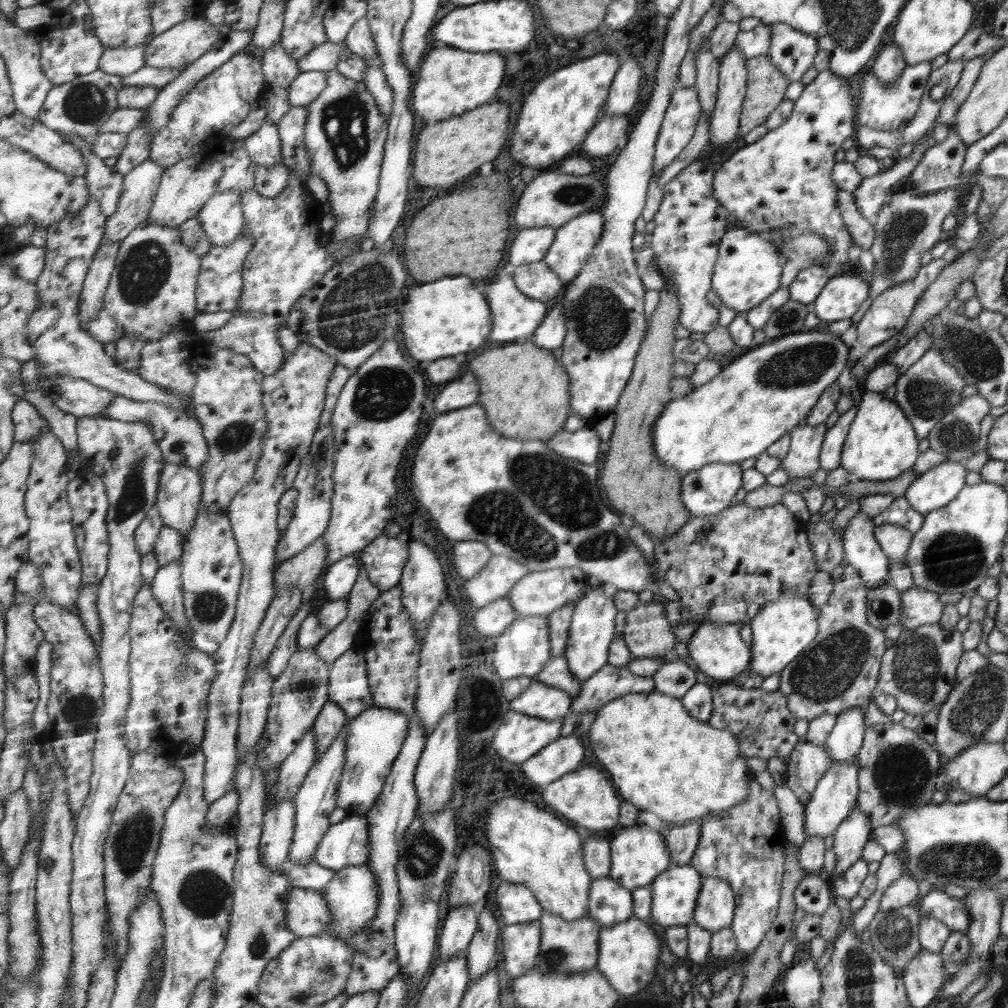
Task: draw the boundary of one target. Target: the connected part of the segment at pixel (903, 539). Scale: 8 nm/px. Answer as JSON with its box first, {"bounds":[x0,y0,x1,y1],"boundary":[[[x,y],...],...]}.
{"bounds":[873,524,913,561],"boundary":[[[882,524],[876,526],[873,532],[875,540],[880,544],[886,556],[903,561],[912,543],[913,533],[910,530],[899,525]]]}

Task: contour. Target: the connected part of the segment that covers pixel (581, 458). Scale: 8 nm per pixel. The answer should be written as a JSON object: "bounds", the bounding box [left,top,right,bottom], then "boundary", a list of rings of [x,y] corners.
{"bounds":[547,427,600,465],"boundary":[[[585,427],[576,432],[563,429],[547,442],[558,454],[587,465],[596,464],[600,454],[600,438],[594,428]]]}

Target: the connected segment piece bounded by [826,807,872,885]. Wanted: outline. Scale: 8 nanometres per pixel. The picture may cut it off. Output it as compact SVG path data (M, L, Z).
M855 807L844 822L833 833L832 850L836 853L834 871L826 877L835 885L843 878L844 872L862 859L862 848L870 840L872 830L870 814L864 814Z

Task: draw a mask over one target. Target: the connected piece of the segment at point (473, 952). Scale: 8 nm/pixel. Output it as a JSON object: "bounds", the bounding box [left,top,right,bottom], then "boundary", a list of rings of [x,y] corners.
{"bounds":[467,902,498,982],"boundary":[[[484,902],[479,905],[477,917],[477,931],[467,949],[469,958],[470,982],[485,974],[490,968],[490,962],[496,954],[496,942],[498,942],[498,914],[490,910],[490,906]]]}

